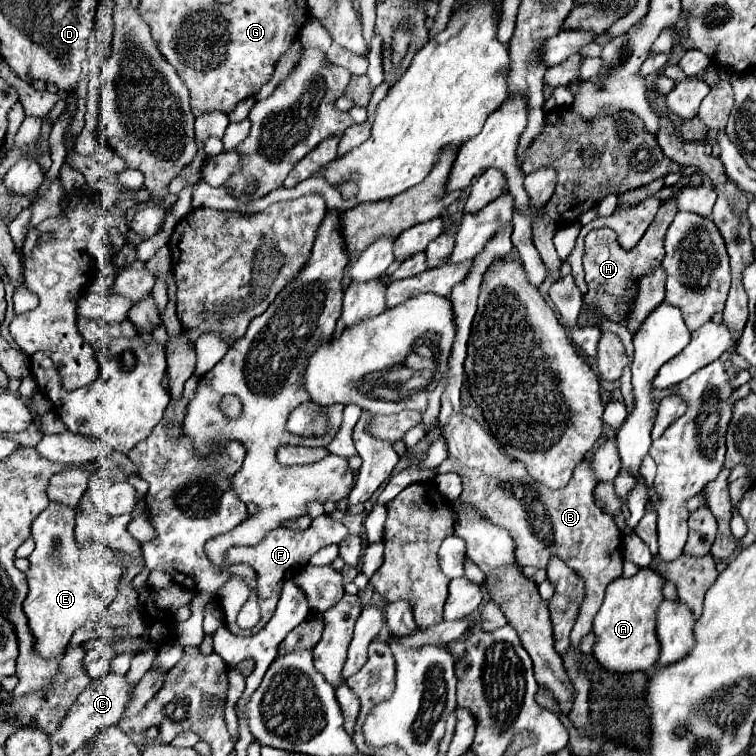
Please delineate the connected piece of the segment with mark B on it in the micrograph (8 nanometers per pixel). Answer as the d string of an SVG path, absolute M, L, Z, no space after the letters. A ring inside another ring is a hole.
M509 225L509 229L501 229L501 233L497 233L497 237L493 237L493 241L489 241L489 245L485 245L485 249L475 257L475 263L473 263L473 273L469 273L469 277L461 283L461 285L455 285L449 299L453 301L453 309L455 309L455 315L457 315L457 341L453 345L453 353L451 353L451 359L449 359L449 375L447 375L447 385L445 385L445 393L441 395L441 413L439 413L439 429L441 429L441 435L447 439L447 447L449 447L449 457L447 461L443 461L439 467L436 468L436 474L442 474L447 472L459 473L463 477L463 493L461 493L461 503L463 505L469 505L469 507L477 507L483 517L487 517L489 521L493 521L493 525L497 527L503 527L513 543L515 543L515 559L517 559L517 565L533 565L533 567L547 567L547 551L549 551L549 557L559 557L567 567L571 567L583 581L585 581L585 599L581 603L581 609L579 609L579 617L575 619L575 625L571 629L571 649L567 651L567 655L563 657L563 663L565 663L565 669L573 681L573 687L575 687L575 699L573 699L573 709L571 713L587 713L589 711L589 681L587 681L587 671L581 669L581 651L579 651L579 641L581 637L585 637L587 633L591 633L591 627L593 627L593 615L597 613L597 609L601 607L603 603L603 595L605 595L605 589L607 585L621 577L623 573L623 555L619 551L621 547L621 531L617 529L617 525L613 523L611 515L603 513L597 505L595 505L595 485L597 485L597 479L595 479L595 473L591 471L591 463L589 459L581 461L577 467L575 467L575 473L571 477L571 481L567 483L567 487L563 489L549 489L537 481L533 481L525 469L525 465L509 455L503 453L501 445L495 441L493 435L489 435L475 419L471 417L465 417L461 415L461 405L459 405L459 389L461 389L461 383L463 383L463 361L465 361L465 355L467 355L467 339L469 339L469 333L471 333L471 321L475 317L475 311L477 311L477 295L479 295L479 285L481 285L481 279L483 279L483 273L487 271L487 267L493 263L493 257L505 257L511 253L513 249L513 243L511 243L511 231L513 227Z

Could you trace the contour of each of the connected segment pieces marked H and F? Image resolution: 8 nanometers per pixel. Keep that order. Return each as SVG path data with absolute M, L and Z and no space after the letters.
M667 199L665 203L661 203L653 223L649 225L647 233L641 237L639 245L631 251L625 251L621 249L621 245L617 243L615 239L615 233L613 229L593 229L587 237L585 237L585 254L583 255L583 268L585 275L585 281L589 285L588 292L583 295L583 305L578 318L578 325L581 327L587 327L587 325L597 325L597 317L589 305L595 305L601 309L601 313L611 319L611 321L621 321L625 317L625 305L621 303L621 295L623 295L623 287L629 285L631 281L639 281L641 275L647 275L651 267L655 267L663 255L665 255L665 249L663 249L663 239L665 239L665 233L673 221L677 213L677 205L673 205L671 199Z
M321 515L317 519L313 519L313 523L309 525L307 531L291 531L291 529L273 529L269 531L269 535L265 537L265 541L261 541L259 545L251 545L251 547L241 547L241 545L235 545L235 547L229 547L229 551L225 553L225 561L228 565L244 563L251 565L257 573L257 593L259 596L259 605L261 605L261 621L250 630L245 630L237 627L235 623L229 623L229 615L225 617L225 623L227 623L227 629L236 635L255 635L265 625L265 621L273 615L275 611L275 605L277 605L277 597L281 595L281 587L283 583L295 575L295 571L299 567L305 567L309 563L309 559L323 547L327 545L333 545L333 543L339 543L343 537L347 535L347 527L339 521L335 521L333 517L329 515Z

